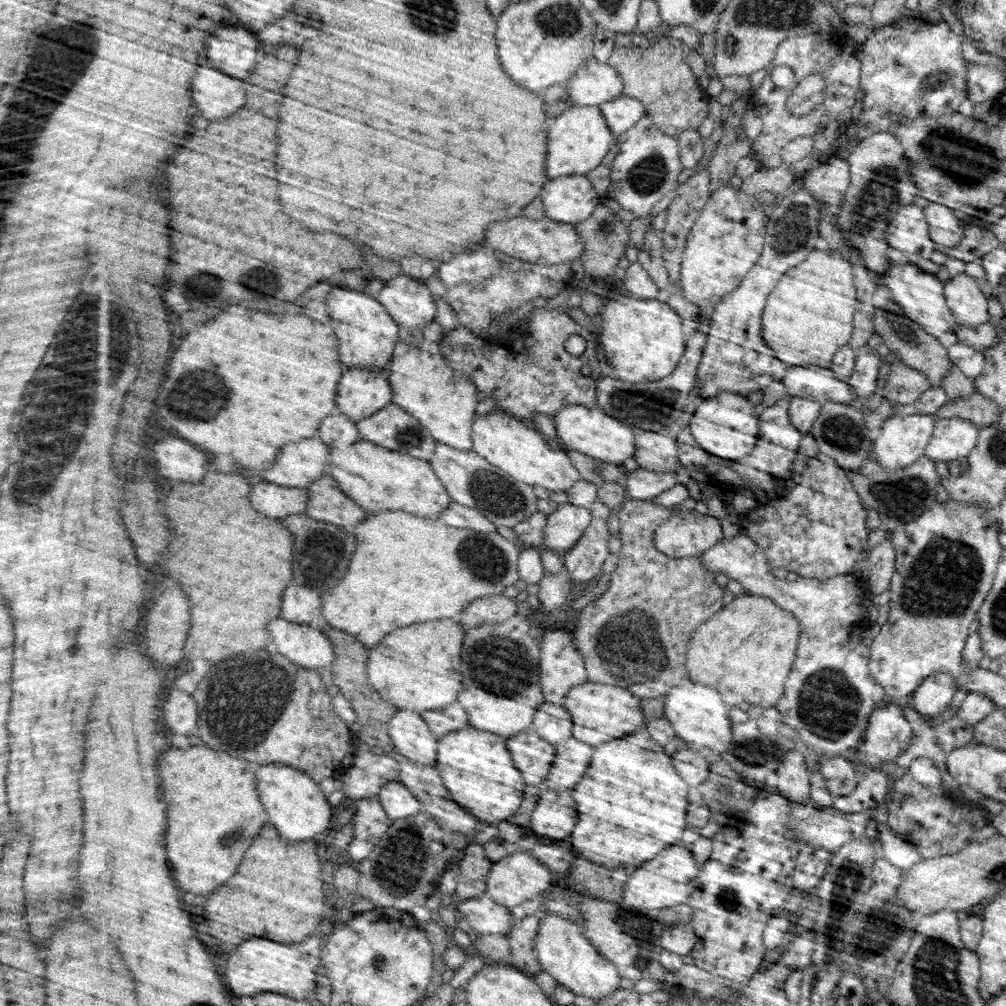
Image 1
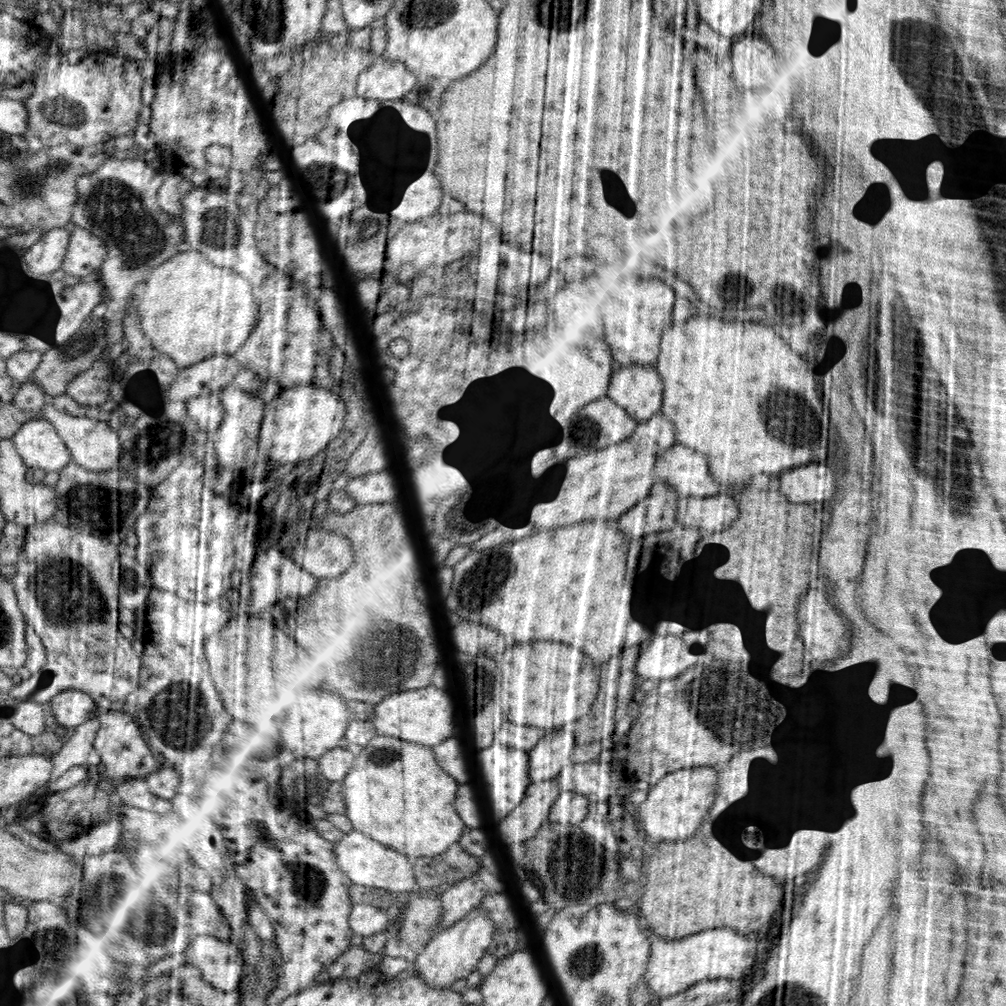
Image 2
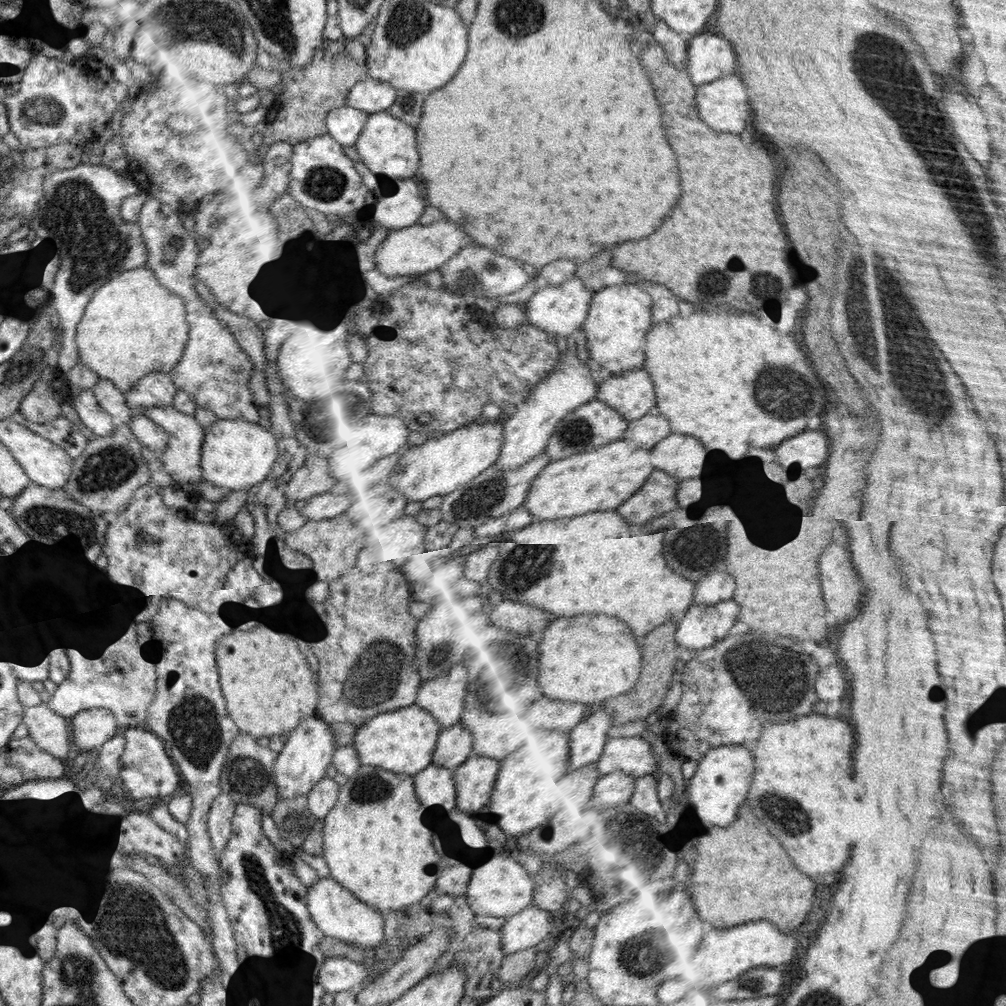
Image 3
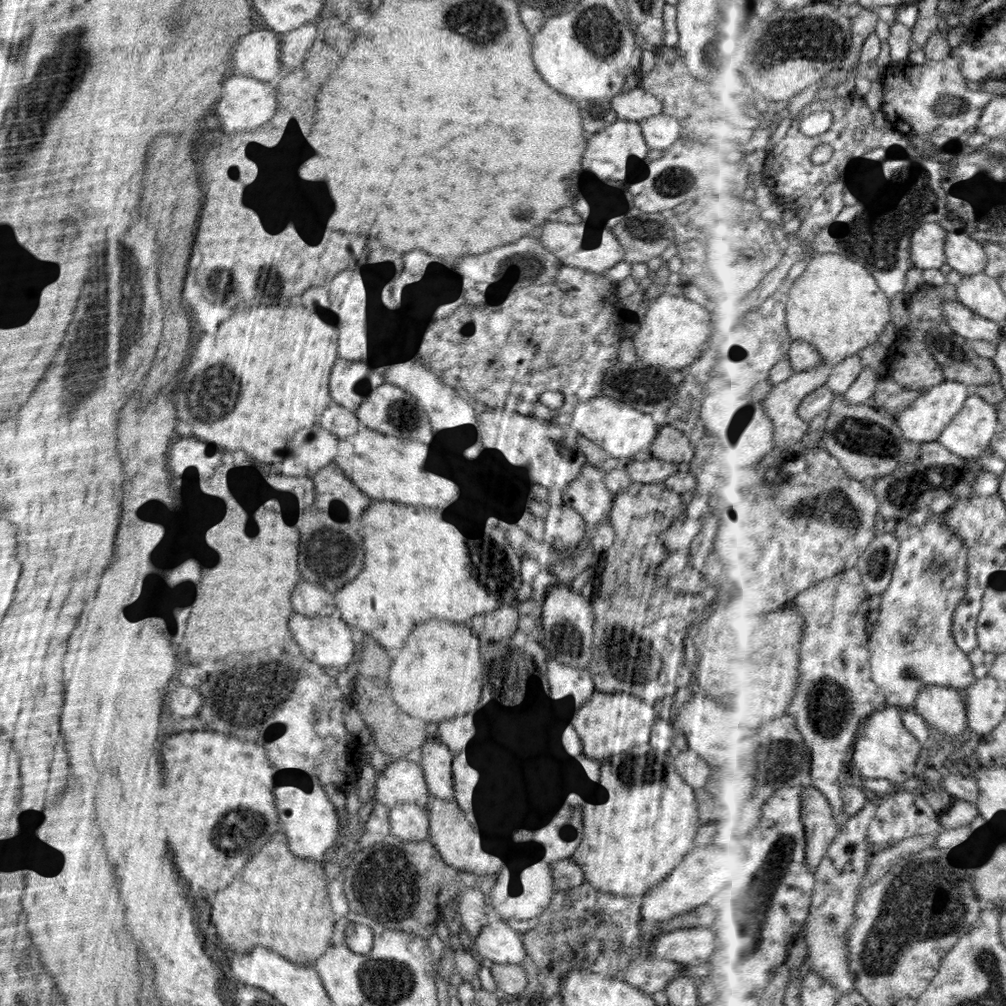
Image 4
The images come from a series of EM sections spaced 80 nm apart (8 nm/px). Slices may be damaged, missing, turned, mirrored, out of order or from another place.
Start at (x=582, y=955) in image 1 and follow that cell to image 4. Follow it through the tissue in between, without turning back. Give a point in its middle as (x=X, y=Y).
(x=607, y=1005)

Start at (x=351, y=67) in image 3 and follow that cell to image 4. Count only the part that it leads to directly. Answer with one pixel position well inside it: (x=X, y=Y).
(x=706, y=118)

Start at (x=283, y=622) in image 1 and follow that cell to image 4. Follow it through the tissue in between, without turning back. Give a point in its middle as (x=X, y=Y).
(x=326, y=641)

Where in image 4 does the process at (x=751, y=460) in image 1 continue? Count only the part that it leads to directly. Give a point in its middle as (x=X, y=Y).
(x=782, y=402)

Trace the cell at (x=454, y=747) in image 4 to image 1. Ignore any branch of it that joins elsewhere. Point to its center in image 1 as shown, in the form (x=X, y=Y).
(x=451, y=718)

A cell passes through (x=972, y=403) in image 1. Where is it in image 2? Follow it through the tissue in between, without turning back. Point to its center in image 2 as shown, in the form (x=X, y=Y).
(x=3, y=424)

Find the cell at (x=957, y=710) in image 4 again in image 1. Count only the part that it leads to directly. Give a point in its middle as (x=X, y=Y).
(x=935, y=693)

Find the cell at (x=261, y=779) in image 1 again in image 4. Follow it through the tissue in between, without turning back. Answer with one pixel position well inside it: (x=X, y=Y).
(x=306, y=816)

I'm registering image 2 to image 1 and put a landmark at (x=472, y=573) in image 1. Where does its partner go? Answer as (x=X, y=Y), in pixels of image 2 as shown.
(x=500, y=589)

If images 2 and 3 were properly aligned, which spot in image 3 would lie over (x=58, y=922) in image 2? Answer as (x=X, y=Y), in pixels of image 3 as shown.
(x=92, y=944)

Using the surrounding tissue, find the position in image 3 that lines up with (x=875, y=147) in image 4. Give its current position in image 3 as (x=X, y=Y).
(x=107, y=155)

